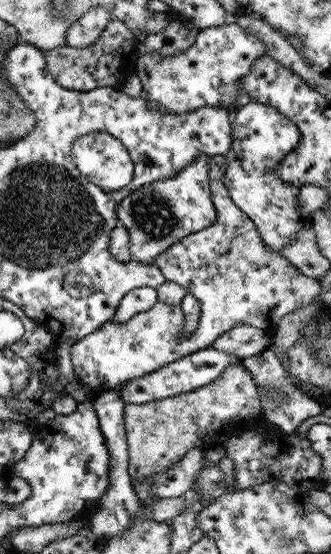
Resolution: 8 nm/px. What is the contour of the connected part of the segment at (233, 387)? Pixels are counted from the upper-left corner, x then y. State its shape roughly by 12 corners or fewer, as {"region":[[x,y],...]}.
{"region":[[234,362],[200,389],[124,404],[132,480],[264,420]]}

